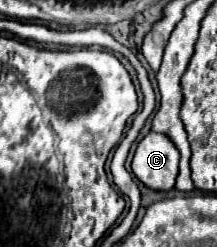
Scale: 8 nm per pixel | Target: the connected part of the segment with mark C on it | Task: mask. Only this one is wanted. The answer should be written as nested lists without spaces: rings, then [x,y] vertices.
[[[150,131],[136,147],[132,159],[134,175],[154,191],[174,189],[180,153],[176,145],[160,133]]]

